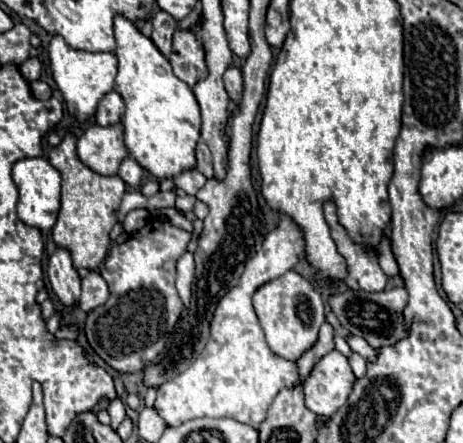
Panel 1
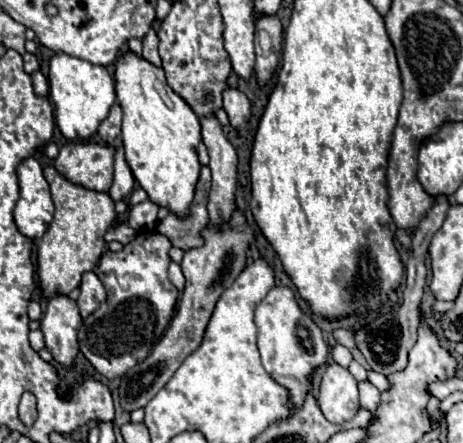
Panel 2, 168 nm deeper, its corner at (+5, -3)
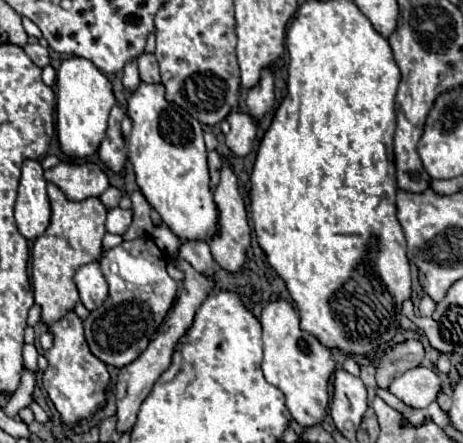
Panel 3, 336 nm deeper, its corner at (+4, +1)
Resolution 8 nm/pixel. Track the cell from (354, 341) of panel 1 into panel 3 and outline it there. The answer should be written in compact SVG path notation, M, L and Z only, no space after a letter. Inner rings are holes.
M417 366L399 376L389 386L389 392L413 408L427 408L441 392L441 380L433 370Z

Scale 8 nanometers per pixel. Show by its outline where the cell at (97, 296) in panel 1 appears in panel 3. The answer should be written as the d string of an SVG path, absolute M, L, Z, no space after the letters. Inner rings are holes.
M97 262L85 264L75 274L75 286L79 290L81 302L87 310L95 310L103 304L107 298L107 280L101 274L101 268Z

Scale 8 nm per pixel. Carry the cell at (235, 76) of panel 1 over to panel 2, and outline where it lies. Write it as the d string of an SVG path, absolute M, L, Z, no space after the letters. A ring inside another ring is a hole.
M224 88L222 92L222 108L226 110L230 124L234 128L238 128L240 134L246 134L248 130L248 118L250 118L250 100L246 98L244 92L240 92L238 88Z

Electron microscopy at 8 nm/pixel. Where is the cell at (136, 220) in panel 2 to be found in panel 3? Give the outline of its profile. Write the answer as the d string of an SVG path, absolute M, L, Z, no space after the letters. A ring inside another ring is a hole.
M113 208L107 212L107 232L111 234L123 234L127 230L127 226L131 224L131 210L121 210L121 208Z

